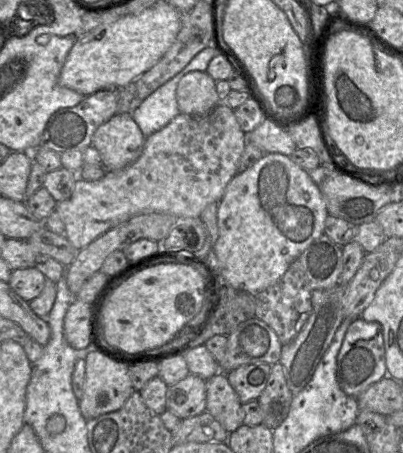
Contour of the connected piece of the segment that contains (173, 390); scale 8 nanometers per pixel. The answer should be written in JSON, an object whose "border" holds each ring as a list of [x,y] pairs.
{"border":[[[189,374],[183,380],[169,385],[166,406],[180,419],[194,417],[206,411],[206,380]]]}

